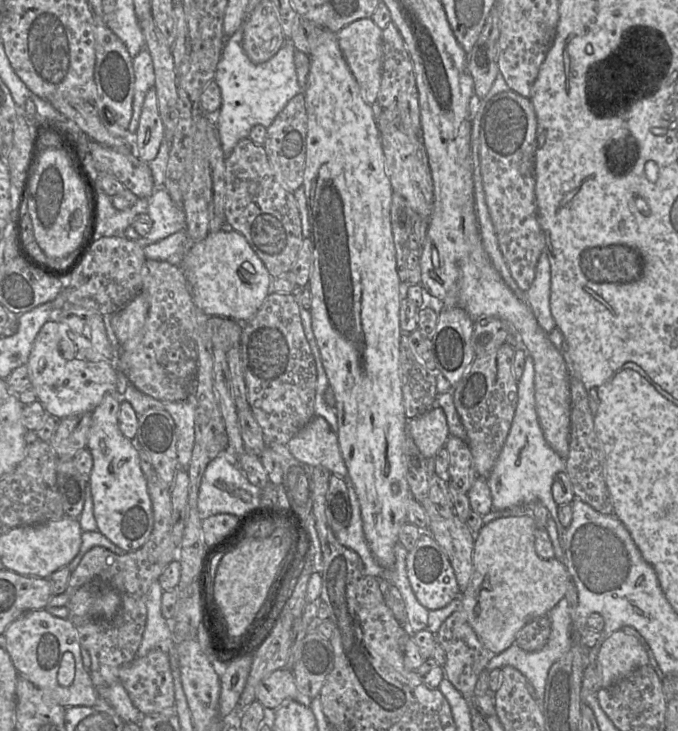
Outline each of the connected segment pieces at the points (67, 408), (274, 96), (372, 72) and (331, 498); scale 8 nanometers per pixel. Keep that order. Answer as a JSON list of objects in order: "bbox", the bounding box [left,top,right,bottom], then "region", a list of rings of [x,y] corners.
[{"bbox":[27,322,118,420],"region":[[[46,322],[39,331],[27,362],[31,387],[36,393],[37,401],[44,407],[48,415],[57,420],[65,419],[85,412],[93,412],[107,394],[115,394],[117,389],[118,369],[115,362],[107,363],[107,359],[96,352],[89,339],[90,328],[85,325],[81,334],[64,323]]]},{"bbox":[211,23,301,159],"region":[[[244,23],[232,36],[226,38],[214,78],[214,82],[217,83],[221,91],[222,103],[217,115],[211,117],[215,119],[225,159],[230,156],[240,140],[249,137],[253,126],[262,125],[265,128],[269,127],[287,103],[301,92],[294,64],[296,49],[291,41],[286,41],[282,48],[268,61],[255,64],[249,60],[242,49],[243,30]]]},{"bbox":[336,18,382,105],"region":[[[363,18],[346,25],[336,34],[336,36],[342,55],[359,85],[364,101],[373,105],[377,102],[382,80],[382,29],[380,29],[371,18]]]},{"bbox":[325,474,352,534],"region":[[[331,474],[326,493],[325,514],[335,534],[348,527],[352,517],[348,478],[344,479],[336,474]]]}]

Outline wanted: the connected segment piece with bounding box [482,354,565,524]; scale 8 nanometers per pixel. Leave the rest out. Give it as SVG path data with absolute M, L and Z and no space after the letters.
M526 355L523 373L517 382L517 407L504 446L497 461L487 478L492 496L493 509L483 518L483 524L509 516L524 516L530 514L533 501L540 501L549 511L555 522L558 518L558 504L554 501L551 488L558 472L565 472L565 459L555 453L547 444L535 409L534 362Z

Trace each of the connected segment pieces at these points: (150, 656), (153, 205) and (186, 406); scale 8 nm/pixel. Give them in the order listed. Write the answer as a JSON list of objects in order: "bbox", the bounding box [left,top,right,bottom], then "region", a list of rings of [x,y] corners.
[{"bbox":[119,649,176,715],"region":[[[153,649],[146,656],[135,658],[123,666],[119,670],[119,682],[126,690],[132,704],[143,715],[176,713],[169,659],[161,649]]]},{"bbox":[137,188,186,248],"region":[[[156,188],[148,199],[148,216],[153,222],[147,236],[137,240],[142,248],[159,242],[179,231],[186,230],[186,217],[164,188]]]},{"bbox":[162,396,195,468],"region":[[[191,396],[185,401],[162,401],[163,410],[172,417],[177,429],[177,456],[179,468],[187,468],[195,443],[195,401]]]}]

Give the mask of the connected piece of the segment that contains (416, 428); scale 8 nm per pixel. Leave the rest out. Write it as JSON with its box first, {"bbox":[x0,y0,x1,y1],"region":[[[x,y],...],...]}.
{"bbox":[407,406,450,458],"region":[[[433,406],[425,413],[408,420],[407,435],[410,435],[425,458],[435,457],[445,448],[450,435],[443,410]]]}

